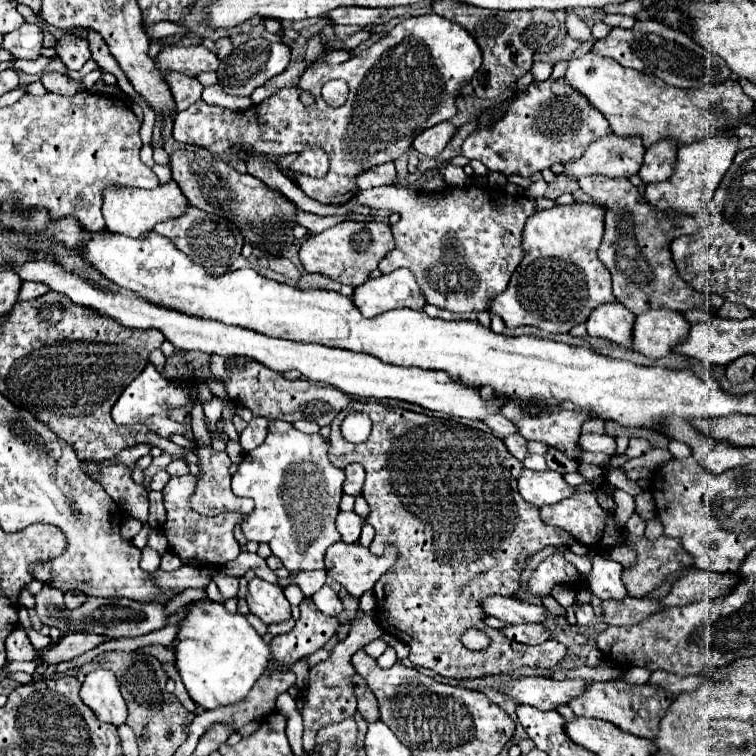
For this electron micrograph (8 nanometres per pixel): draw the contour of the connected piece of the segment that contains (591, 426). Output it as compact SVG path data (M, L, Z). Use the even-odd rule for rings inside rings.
M587 420L581 428L583 434L605 434L605 422L603 420Z

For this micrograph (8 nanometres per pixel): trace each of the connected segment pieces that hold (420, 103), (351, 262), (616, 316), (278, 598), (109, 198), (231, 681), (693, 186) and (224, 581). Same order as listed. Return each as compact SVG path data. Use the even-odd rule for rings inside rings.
M435 12L417 16L417 18L405 18L399 22L393 30L389 30L381 40L377 40L369 50L363 50L341 64L311 64L297 88L285 88L273 94L269 100L263 101L255 108L243 110L243 112L231 112L219 106L209 106L203 100L191 104L187 110L177 112L175 126L173 126L173 138L183 144L197 144L211 152L229 156L231 148L241 152L239 148L255 150L261 154L267 154L273 162L275 156L287 154L287 152L301 152L305 144L317 144L323 146L331 154L331 168L325 178L319 180L303 180L303 176L287 174L309 198L323 202L323 204L345 204L357 194L357 186L353 182L353 176L363 172L365 168L397 160L403 156L413 140L427 128L435 126L437 122L451 120L457 114L455 100L461 94L461 88L471 82L473 74L481 66L481 50L477 42L471 38L467 30L463 30L459 24L449 22L445 18L435 16ZM329 80L345 80L349 86L349 98L341 108L329 106L321 96L321 86ZM299 92L311 92L315 96L313 106L303 106L299 102Z
M339 222L333 228L305 238L299 250L299 260L307 272L321 272L341 284L359 286L377 268L381 258L393 250L391 226L383 222Z
M609 302L597 306L591 316L587 318L587 334L607 338L611 342L617 342L619 346L631 348L631 330L633 330L635 314L629 312L619 302Z
M261 578L249 580L247 604L253 614L257 614L265 624L283 622L291 618L291 606L283 596L283 590L277 584L269 584Z
M173 180L163 186L157 186L153 190L125 188L125 186L111 184L103 192L103 218L107 222L107 228L111 232L119 232L119 234L125 234L131 238L137 238L137 236L153 230L153 226L157 222L181 216L185 206L187 206L187 200L181 194L181 190L177 188L177 184L173 184Z
M201 600L191 606L185 620L179 622L179 644L175 648L179 676L193 702L205 710L231 706L249 694L269 660L269 644L257 634L243 614L229 614L219 602Z
M721 130L719 134L709 136L707 140L681 146L679 154L677 154L675 174L665 182L647 184L645 200L651 206L655 206L659 210L665 210L665 212L673 210L673 212L687 214L687 216L693 216L693 214L701 212L709 204L709 200L713 198L723 174L727 172L727 168L733 162L737 150L739 150L737 148L737 136L733 134L733 130Z
M218 573L212 578L224 598L230 599L237 596L239 590L238 578L226 575L224 573Z

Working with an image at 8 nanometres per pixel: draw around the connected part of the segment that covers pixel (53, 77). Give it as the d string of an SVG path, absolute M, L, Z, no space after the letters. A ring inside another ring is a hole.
M45 72L41 76L41 82L43 86L53 92L53 94L75 94L75 92L81 92L83 88L77 84L79 80L71 80L67 74L61 74L61 72Z

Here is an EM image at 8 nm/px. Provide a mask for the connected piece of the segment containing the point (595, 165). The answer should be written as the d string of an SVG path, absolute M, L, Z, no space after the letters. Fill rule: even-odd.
M609 134L601 140L593 140L581 158L563 164L563 174L567 178L583 178L593 174L603 174L609 178L633 176L643 164L645 146L641 136L615 136Z

